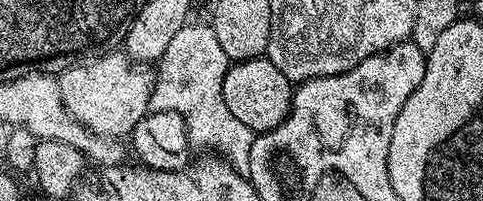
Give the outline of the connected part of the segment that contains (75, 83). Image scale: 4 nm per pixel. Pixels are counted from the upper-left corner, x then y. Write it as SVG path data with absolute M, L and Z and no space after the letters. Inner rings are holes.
M124 52L102 54L76 66L68 66L56 75L56 80L67 112L71 112L81 126L104 138L121 140L132 135L135 124L150 113L154 71L148 65L133 61Z

